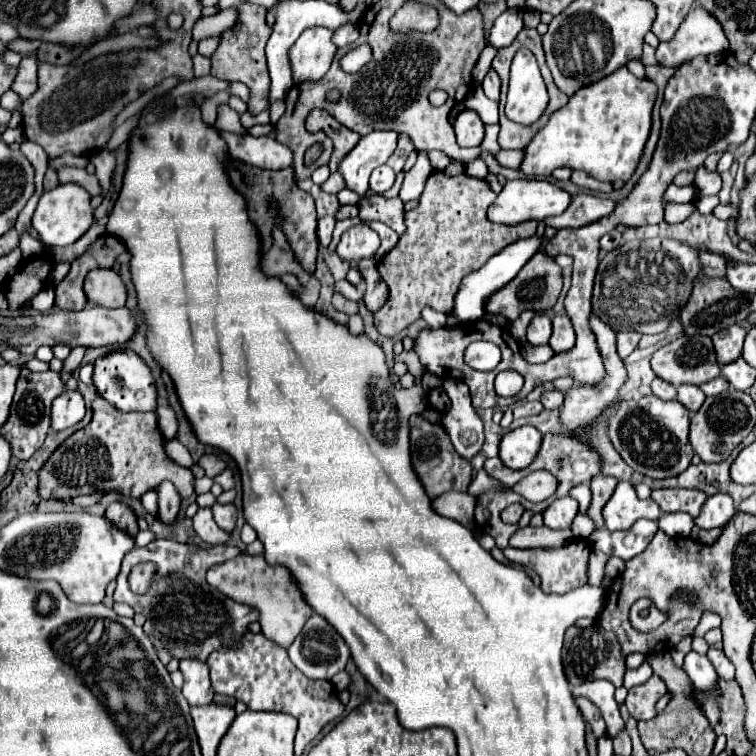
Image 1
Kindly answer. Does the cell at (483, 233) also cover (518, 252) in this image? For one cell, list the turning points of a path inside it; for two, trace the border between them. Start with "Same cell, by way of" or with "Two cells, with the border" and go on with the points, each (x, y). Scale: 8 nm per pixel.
Two cells, with the border (453, 307), (453, 299), (458, 291), (460, 282), (469, 273), (480, 269), (492, 256), (504, 250), (506, 246), (536, 235)

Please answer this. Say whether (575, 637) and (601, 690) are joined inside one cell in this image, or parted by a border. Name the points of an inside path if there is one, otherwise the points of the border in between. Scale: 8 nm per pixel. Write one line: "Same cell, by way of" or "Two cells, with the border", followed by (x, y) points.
Two cells, with the border (572, 688), (579, 686), (581, 683), (584, 682), (604, 679), (612, 682), (612, 684), (615, 686), (615, 689)

